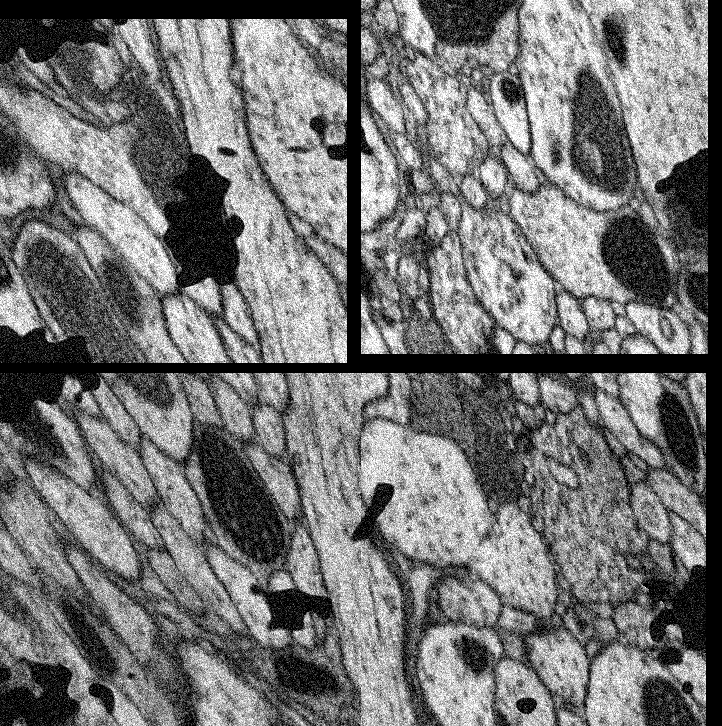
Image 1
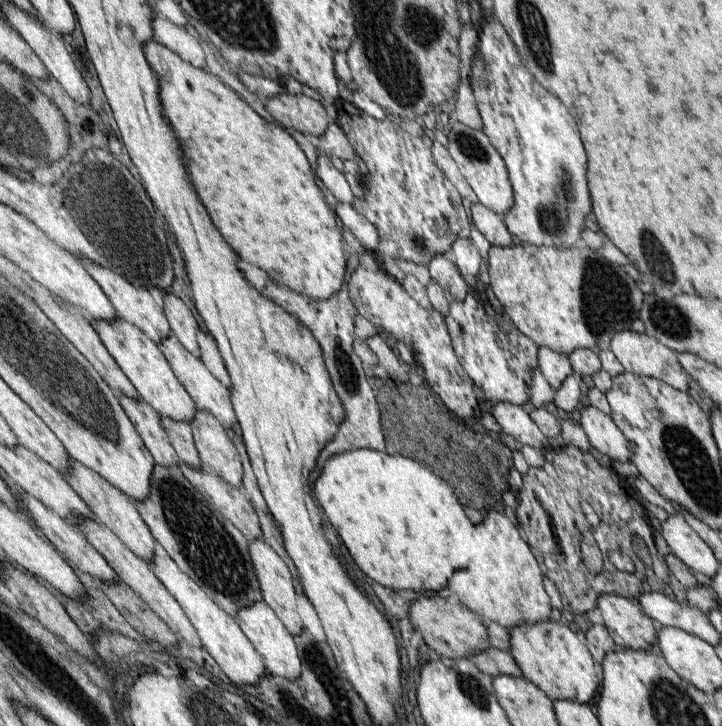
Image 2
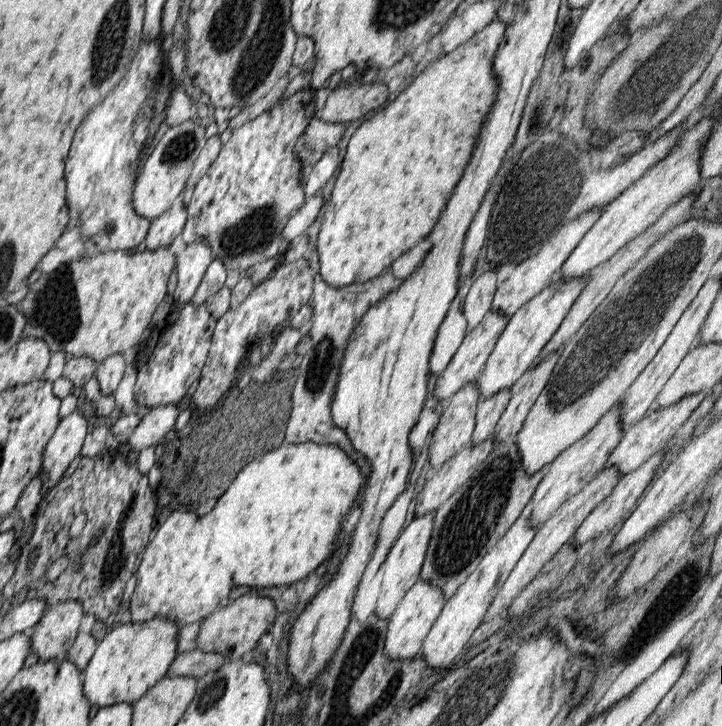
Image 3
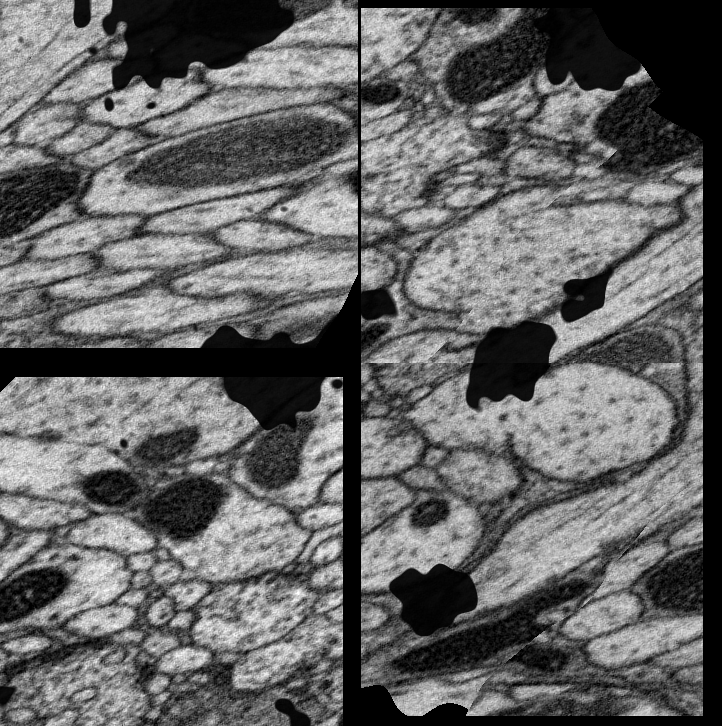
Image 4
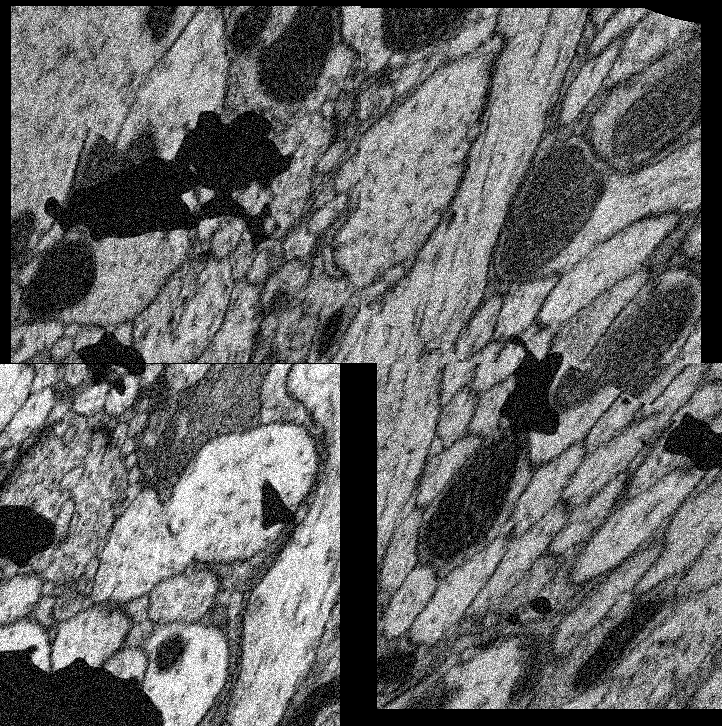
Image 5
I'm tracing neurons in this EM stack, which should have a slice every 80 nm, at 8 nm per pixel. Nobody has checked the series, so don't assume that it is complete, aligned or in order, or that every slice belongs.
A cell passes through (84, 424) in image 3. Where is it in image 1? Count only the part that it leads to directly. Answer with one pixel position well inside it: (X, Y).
(613, 415)

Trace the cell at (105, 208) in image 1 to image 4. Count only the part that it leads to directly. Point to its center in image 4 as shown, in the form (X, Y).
(286, 66)

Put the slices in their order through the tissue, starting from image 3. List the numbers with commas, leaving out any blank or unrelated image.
3, 2, 4, 5, 1

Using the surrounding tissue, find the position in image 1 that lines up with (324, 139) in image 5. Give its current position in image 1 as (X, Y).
(416, 84)

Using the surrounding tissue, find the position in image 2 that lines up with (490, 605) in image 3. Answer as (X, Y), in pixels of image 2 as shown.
(192, 629)

